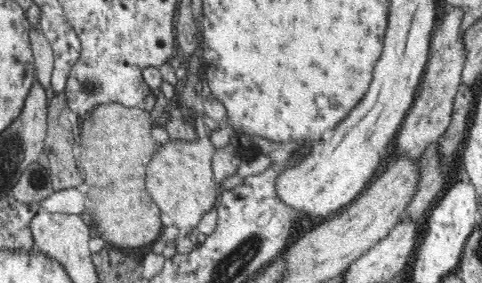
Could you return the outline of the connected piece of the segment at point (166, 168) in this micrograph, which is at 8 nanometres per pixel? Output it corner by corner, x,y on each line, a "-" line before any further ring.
209,138
203,141
184,142
171,140
158,147
153,159
149,161
146,170
146,191
159,206
160,213
170,217
182,232
191,230
196,233
197,224
201,217
211,209
219,200
219,185
214,179
211,161
216,153
215,147

